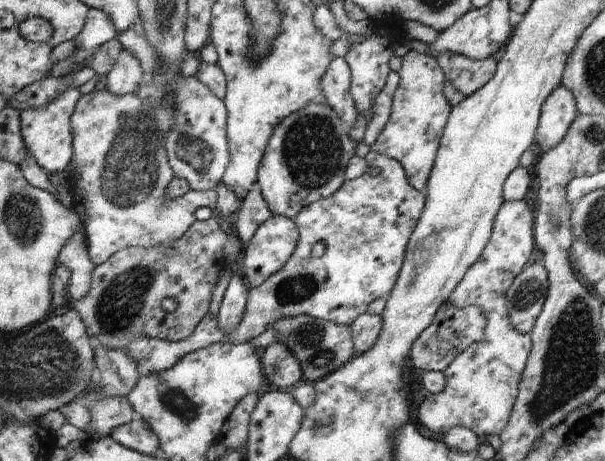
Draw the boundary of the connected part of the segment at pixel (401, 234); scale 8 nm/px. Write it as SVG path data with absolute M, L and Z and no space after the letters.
M370 151L364 157L369 167L369 172L352 180L345 180L337 193L327 199L320 199L307 205L295 216L294 222L299 231L297 247L291 259L265 283L259 287L249 289L246 308L241 317L241 323L235 327L233 333L225 335L219 327L217 319L209 313L199 321L195 331L187 339L174 343L151 337L139 337L131 341L125 349L131 359L137 363L138 377L147 377L151 373L161 375L177 365L185 355L205 349L215 343L225 345L248 344L255 337L261 335L274 321L283 317L308 315L317 319L324 319L341 325L351 325L354 319L367 312L367 307L377 298L387 297L397 281L404 261L409 237L423 209L425 209L426 195L417 191L408 181L401 163L396 159L385 157L381 153Z

